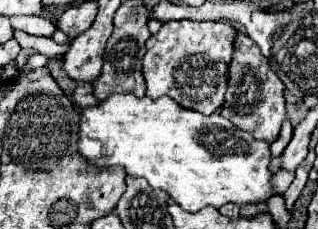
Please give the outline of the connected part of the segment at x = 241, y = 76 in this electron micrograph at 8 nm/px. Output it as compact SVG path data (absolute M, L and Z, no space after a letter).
M238 30L238 38L234 38L234 44L236 46L234 46L234 58L230 62L230 82L226 88L222 116L228 118L238 128L250 132L256 140L274 142L286 118L282 80L274 74L274 70L270 68L270 62L262 58L260 48L254 46L254 42L244 32Z

